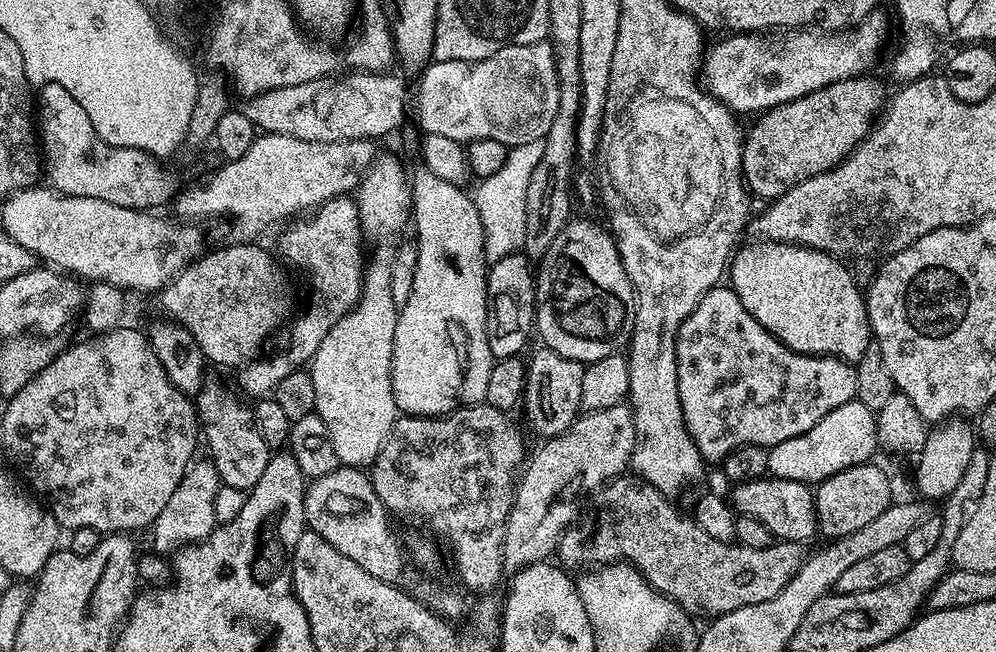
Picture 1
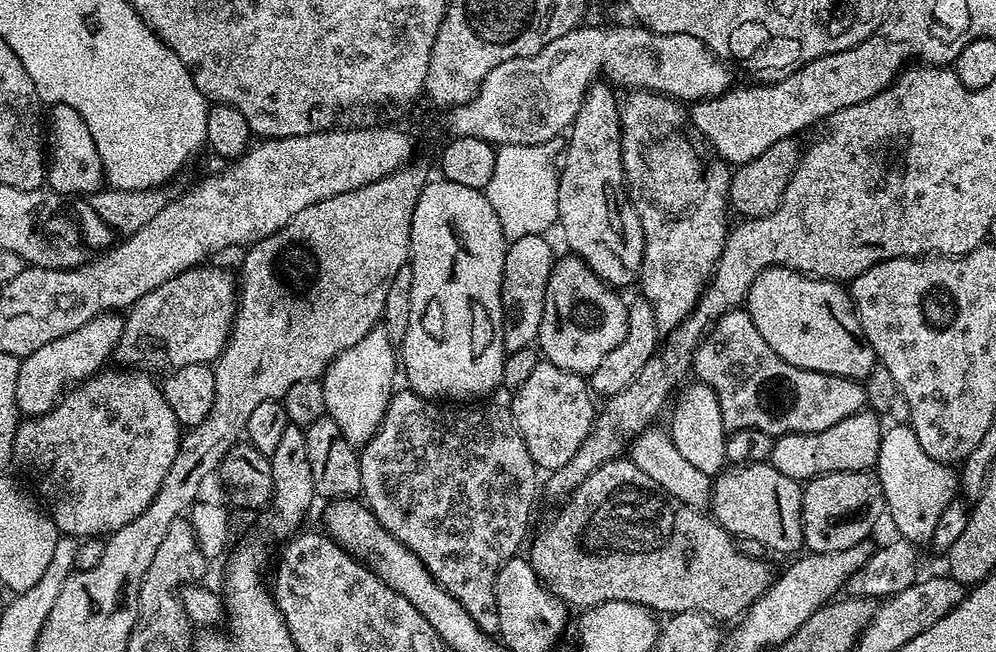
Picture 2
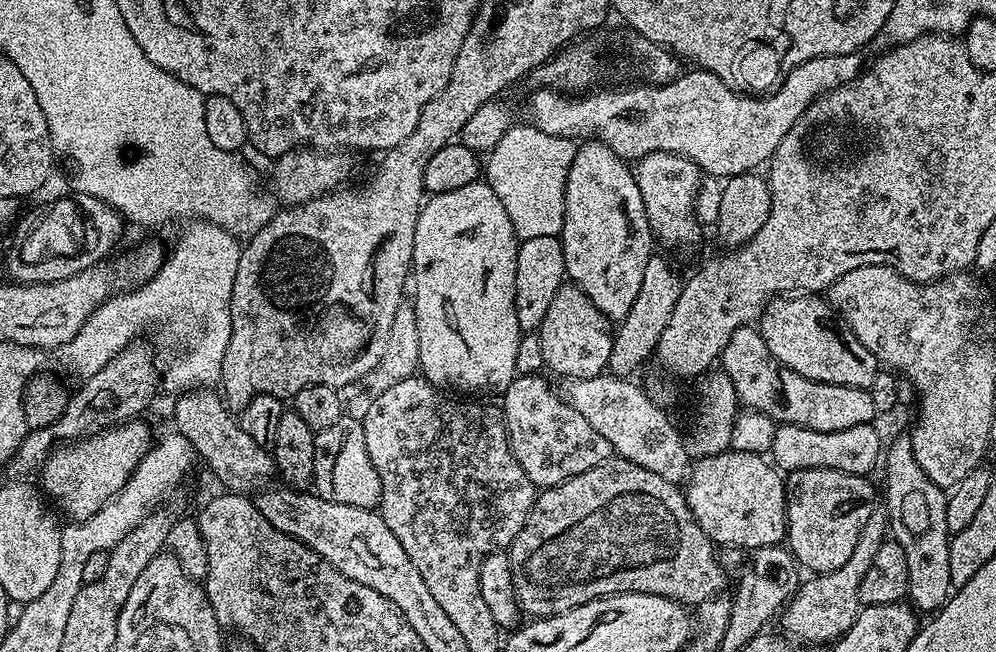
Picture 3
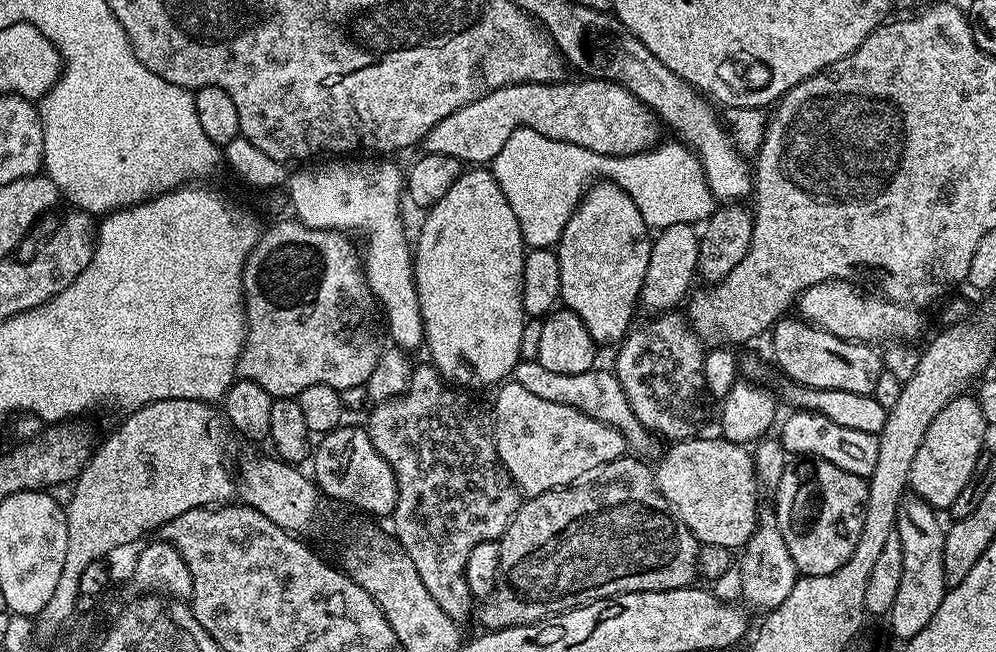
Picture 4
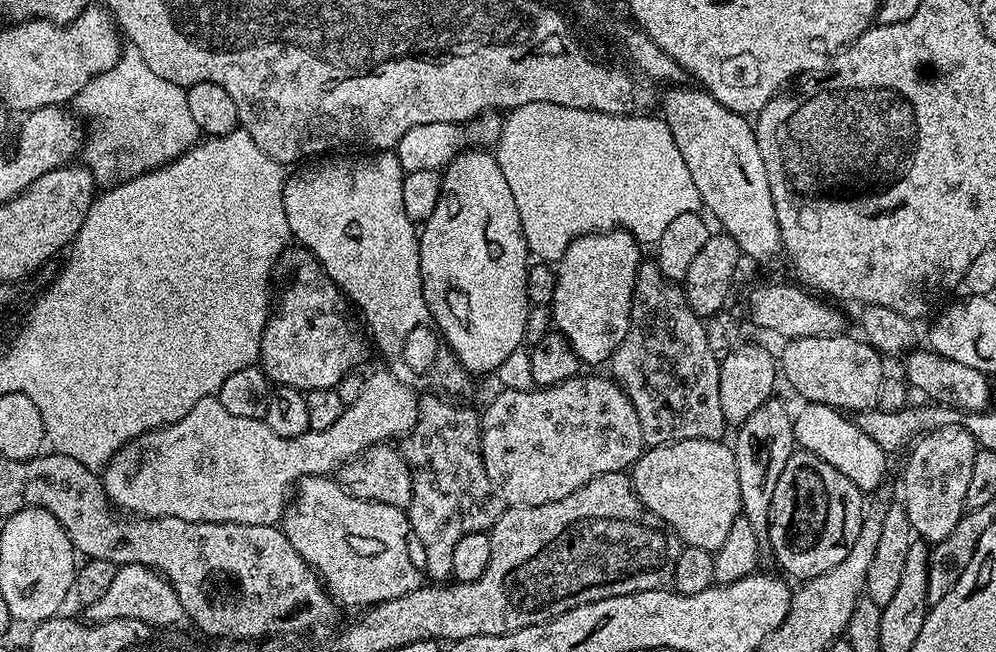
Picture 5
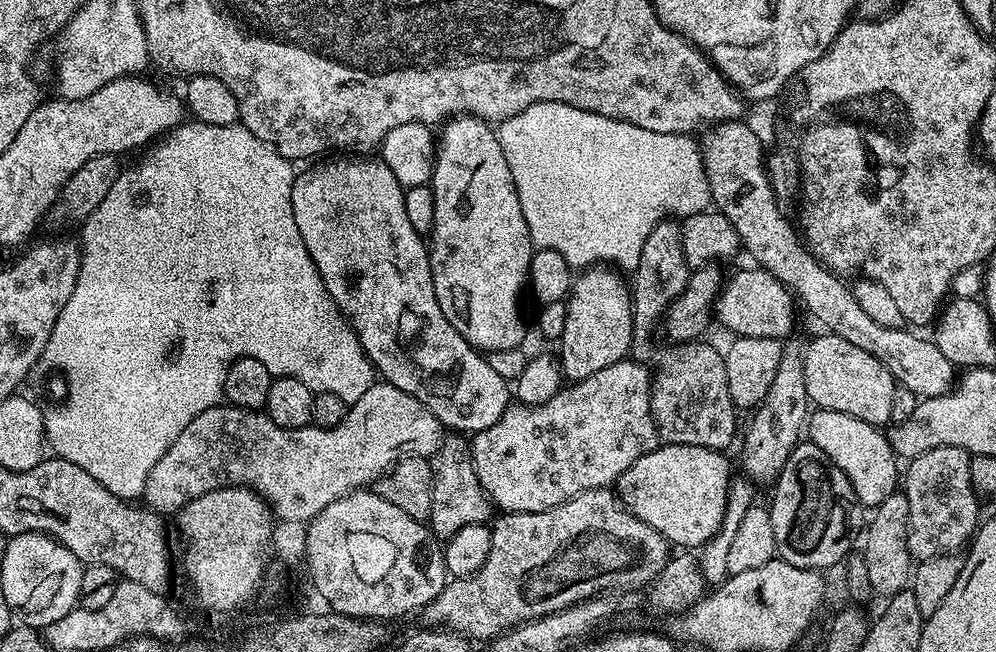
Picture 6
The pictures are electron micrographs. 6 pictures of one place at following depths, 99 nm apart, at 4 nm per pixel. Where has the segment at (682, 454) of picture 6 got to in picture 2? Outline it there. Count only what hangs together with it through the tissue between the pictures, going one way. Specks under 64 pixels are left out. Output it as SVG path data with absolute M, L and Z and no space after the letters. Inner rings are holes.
M771 462L762 464L741 464L725 467L712 482L712 503L710 515L733 538L744 537L761 543L764 550L773 548L776 552L799 553L804 548L802 530L802 494L803 487L797 481L786 478Z

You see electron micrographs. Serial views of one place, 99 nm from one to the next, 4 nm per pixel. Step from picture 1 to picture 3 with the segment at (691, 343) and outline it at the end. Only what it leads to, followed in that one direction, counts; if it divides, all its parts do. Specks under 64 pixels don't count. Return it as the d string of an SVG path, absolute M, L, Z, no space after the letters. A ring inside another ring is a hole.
M749 326L734 330L730 342L718 361L734 384L739 403L745 409L766 414L777 425L793 424L810 430L833 432L850 430L850 426L872 424L878 413L871 391L858 386L838 386L834 382L814 382L790 370L774 354L762 338L759 327Z

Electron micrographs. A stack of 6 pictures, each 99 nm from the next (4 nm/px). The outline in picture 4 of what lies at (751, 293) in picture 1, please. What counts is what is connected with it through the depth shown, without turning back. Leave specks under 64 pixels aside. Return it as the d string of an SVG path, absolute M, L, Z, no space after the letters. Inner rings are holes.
M781 318L772 325L772 356L794 384L818 390L848 390L850 394L870 396L882 371L882 356L869 345L843 340L799 318Z

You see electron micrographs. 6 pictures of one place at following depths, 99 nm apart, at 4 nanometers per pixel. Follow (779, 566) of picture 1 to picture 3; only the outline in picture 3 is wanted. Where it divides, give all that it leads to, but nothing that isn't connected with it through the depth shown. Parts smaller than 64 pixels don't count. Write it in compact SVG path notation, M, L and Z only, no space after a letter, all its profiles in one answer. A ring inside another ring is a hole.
M619 458L543 489L507 553L516 603L532 618L557 616L591 600L623 592L654 594L695 606L725 591L726 569L720 562L717 545L692 516L687 495L666 478Z

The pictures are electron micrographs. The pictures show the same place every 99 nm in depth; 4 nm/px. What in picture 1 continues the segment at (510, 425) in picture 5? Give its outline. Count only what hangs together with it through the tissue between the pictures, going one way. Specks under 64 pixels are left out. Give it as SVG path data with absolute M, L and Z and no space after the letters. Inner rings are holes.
M540 346L527 361L528 377L524 387L522 409L528 415L528 424L540 438L561 436L582 412L582 374L585 365L574 358L562 358L554 350Z

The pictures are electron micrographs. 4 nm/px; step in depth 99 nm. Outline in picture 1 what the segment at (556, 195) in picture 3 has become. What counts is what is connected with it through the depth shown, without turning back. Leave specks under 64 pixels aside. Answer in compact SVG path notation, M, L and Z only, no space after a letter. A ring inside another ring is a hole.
M544 141L526 142L517 148L508 149L508 157L502 167L490 178L479 181L475 186L474 199L478 206L478 216L482 218L484 231L484 253L488 261L506 258L510 254L521 251L526 238L526 194L530 186L530 178L542 162Z

